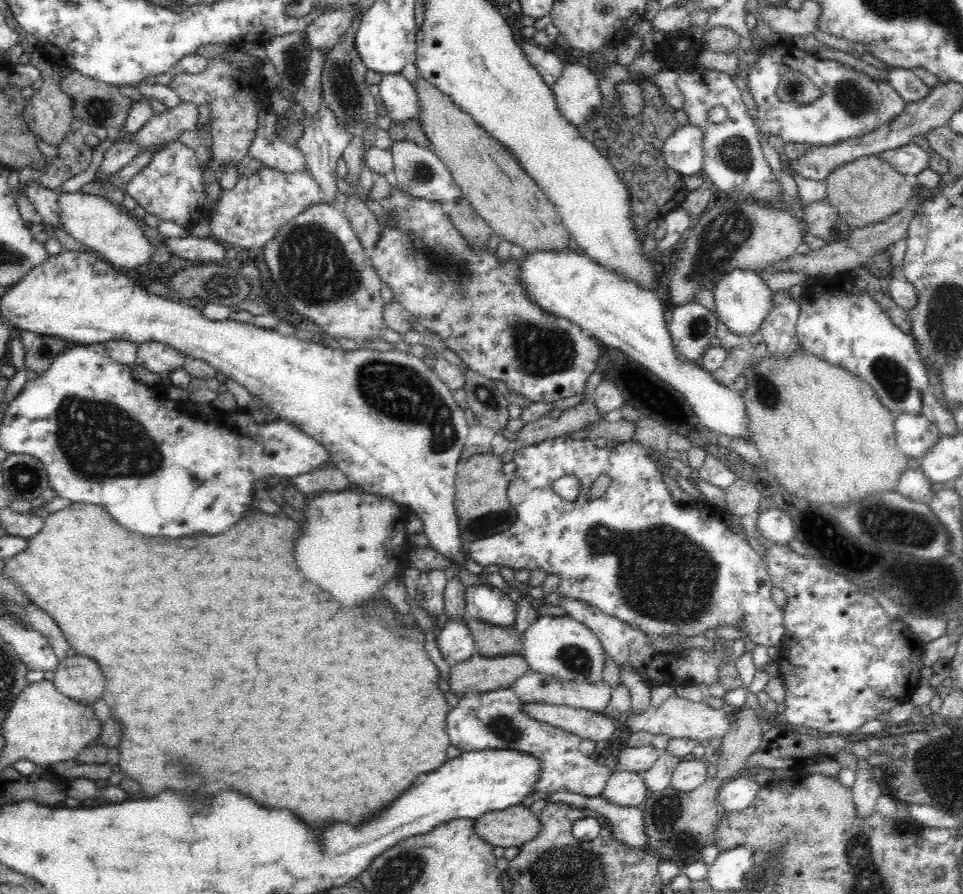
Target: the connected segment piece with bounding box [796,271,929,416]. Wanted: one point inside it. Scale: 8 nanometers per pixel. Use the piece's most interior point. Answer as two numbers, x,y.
838,323

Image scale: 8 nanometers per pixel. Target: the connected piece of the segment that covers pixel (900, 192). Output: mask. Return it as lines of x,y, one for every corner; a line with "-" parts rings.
877,155
862,156
836,168
826,178
829,203
836,209
841,221
850,229
866,228
898,214
910,202
916,188
904,174
890,168

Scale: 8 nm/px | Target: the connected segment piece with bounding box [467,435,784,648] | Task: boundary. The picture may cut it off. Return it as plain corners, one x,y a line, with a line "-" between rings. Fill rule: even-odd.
566,435
546,439
539,443
515,450
513,462
516,465
516,470
514,470
512,478
508,482
507,496
508,502
516,511
516,522
508,530
504,530
504,532
500,532
498,535
467,543
469,556
473,560
474,569
478,569
479,567
486,568
496,564
498,567
506,566
511,568
515,573
521,571
530,573
534,572
534,570
542,570
546,574
558,576
560,582
558,589
560,599
572,599
572,601
586,603
588,606
595,607
609,616
618,618
618,620
644,631
649,636
666,636
666,634
671,632
694,636
702,631
704,632
704,630
712,629
718,624
733,624
738,628
737,621
744,618
743,620
745,620
745,626
749,630
749,640
752,645
764,644
766,647
773,646
778,648
782,640
782,634
784,634
783,610
780,610
774,604
770,596
770,589
773,586
766,576
766,567
762,556
748,544
743,536
734,534
726,528
724,522
721,520
721,513
718,509
711,509
704,505
703,502
691,504
687,500
676,499
670,493
670,490
668,490
664,470
661,467
656,467
650,461
647,455
648,451
649,448
640,446
637,442
633,442
633,439
620,443
618,447
609,450
608,447
596,447
593,439
584,437
574,439
566,437
-
604,473
608,473
612,479
610,489
602,498
590,500
590,496
588,496
590,487
-
566,476
574,476
578,481
578,486
580,486
578,498
574,502
564,500
564,498
560,497
560,494
556,494
554,491
554,482

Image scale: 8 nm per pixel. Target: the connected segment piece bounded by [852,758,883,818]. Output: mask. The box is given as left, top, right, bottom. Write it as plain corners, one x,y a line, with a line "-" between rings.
858,758
859,771
856,772
857,779
853,785
853,801
855,804
855,815
857,818
868,818
876,814
878,798
882,796
882,787
876,781
872,781
866,774
865,767
868,762

